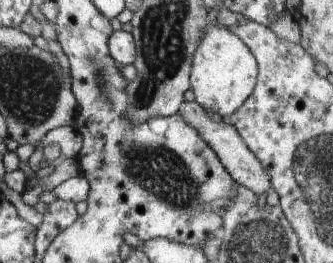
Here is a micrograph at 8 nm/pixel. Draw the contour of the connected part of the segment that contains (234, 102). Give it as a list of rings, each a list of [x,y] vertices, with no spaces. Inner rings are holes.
[[[216,20],[208,22],[208,28],[200,38],[198,50],[195,52],[191,70],[191,90],[195,100],[207,111],[212,110],[228,121],[252,96],[258,82],[260,68],[248,44],[238,34],[234,34],[230,27],[214,21]]]

